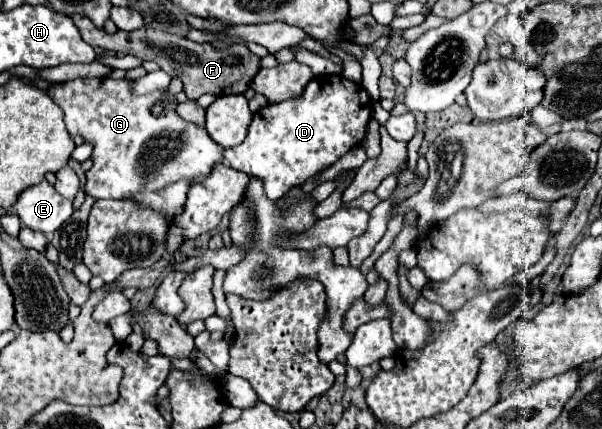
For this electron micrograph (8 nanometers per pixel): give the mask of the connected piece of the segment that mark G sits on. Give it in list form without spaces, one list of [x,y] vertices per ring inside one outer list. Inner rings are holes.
[[[102,76],[102,78],[76,78],[76,80],[52,84],[46,92],[64,110],[64,122],[70,136],[78,134],[84,138],[84,142],[94,146],[94,152],[90,156],[94,164],[86,172],[84,190],[96,200],[100,198],[134,200],[142,208],[164,214],[168,226],[172,226],[174,218],[184,210],[188,188],[196,182],[202,182],[216,164],[224,162],[222,156],[224,148],[212,142],[212,138],[208,138],[208,132],[204,128],[178,116],[176,98],[166,100],[168,88],[138,96],[132,92],[132,80],[128,78],[114,80],[112,76]],[[156,102],[164,102],[164,110],[160,116],[154,116],[150,112]]]

